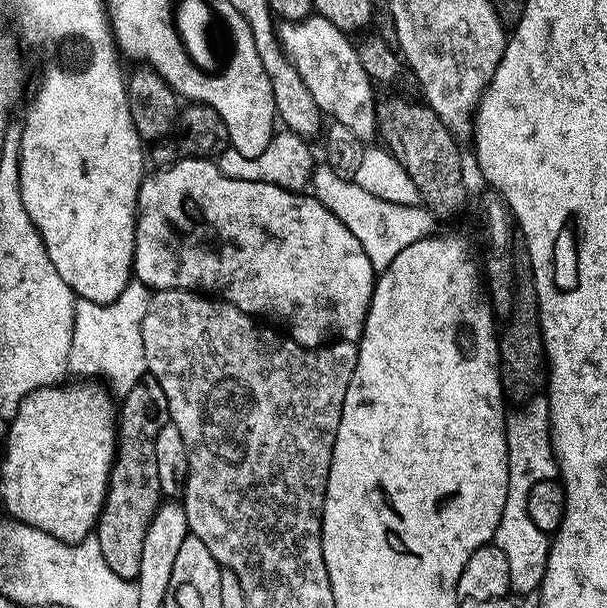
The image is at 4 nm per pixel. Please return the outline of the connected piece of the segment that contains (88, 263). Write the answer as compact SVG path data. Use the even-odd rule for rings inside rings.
M106 40L106 45L93 45L89 49L89 65L82 69L64 69L61 65L53 65L41 77L41 86L37 94L29 101L29 110L25 113L25 130L19 133L21 162L19 163L19 191L23 205L27 207L27 215L31 215L31 223L39 231L43 243L47 247L47 255L51 263L55 263L55 271L59 271L59 279L67 283L77 299L106 305L115 299L128 285L133 277L133 256L135 255L135 233L137 231L137 196L141 182L147 176L147 149L143 144L139 131L135 131L135 123L131 123L131 111L127 99L126 74L121 74L121 65L117 62L119 50L116 41Z

